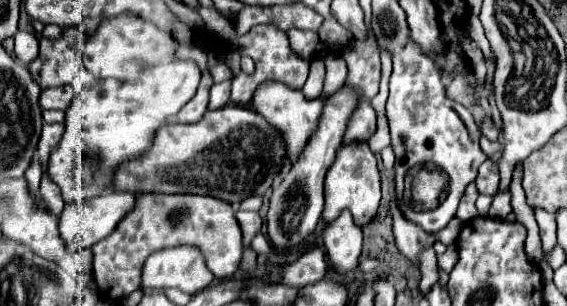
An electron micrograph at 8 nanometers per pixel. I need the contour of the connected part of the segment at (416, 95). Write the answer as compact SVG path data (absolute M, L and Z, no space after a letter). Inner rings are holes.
M409 39L405 47L393 53L393 73L389 83L389 99L387 99L387 119L391 129L391 145L395 151L395 189L397 189L397 202L405 217L427 233L437 233L439 229L447 227L447 223L455 217L457 205L463 197L465 187L475 181L479 165L487 159L487 155L479 147L479 127L473 115L453 99L447 97L445 85L441 81L439 67L427 57L421 47ZM419 163L435 163L447 175L453 175L445 201L431 211L413 213L411 207L403 201L405 173L419 165Z

